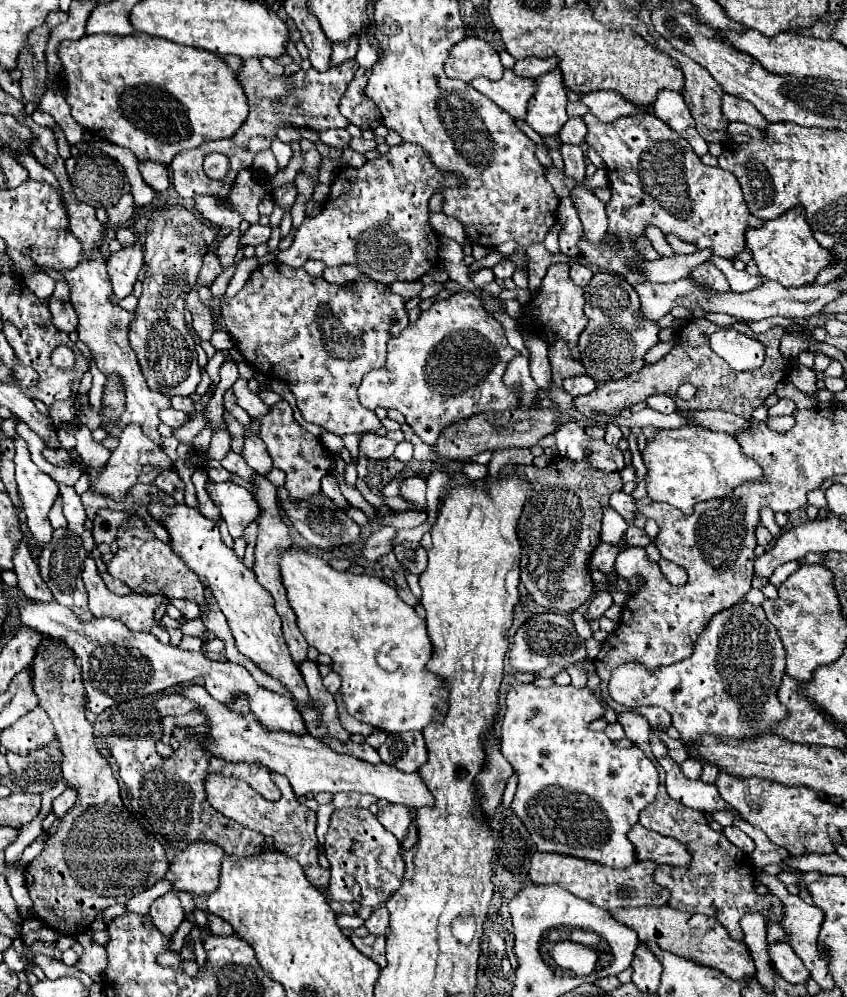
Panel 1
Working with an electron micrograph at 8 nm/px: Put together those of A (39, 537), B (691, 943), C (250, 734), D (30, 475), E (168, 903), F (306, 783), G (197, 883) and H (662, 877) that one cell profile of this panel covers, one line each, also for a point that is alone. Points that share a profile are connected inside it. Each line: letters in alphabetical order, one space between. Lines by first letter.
A D
B
C F
E
G
H

